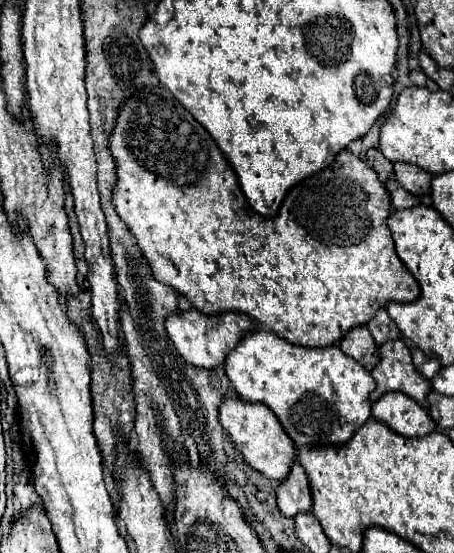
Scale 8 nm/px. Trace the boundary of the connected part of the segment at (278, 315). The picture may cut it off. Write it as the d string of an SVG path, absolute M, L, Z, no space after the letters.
M144 87L142 91L138 91L134 97L130 97L122 105L122 111L116 121L116 129L112 131L112 137L110 137L110 149L112 149L112 155L116 157L116 167L118 167L118 185L114 189L116 213L120 215L120 219L124 223L128 223L130 231L134 233L144 257L152 265L154 277L160 283L174 287L180 295L184 295L194 305L194 309L198 309L204 315L240 311L240 313L246 313L252 319L256 319L262 329L272 331L278 337L286 339L294 345L328 347L328 345L336 345L344 337L344 333L348 333L352 327L368 325L368 321L376 315L376 311L380 307L388 305L388 301L410 303L410 301L416 301L420 295L418 281L412 277L412 273L404 267L404 263L400 261L400 257L394 251L392 233L386 223L388 215L390 215L390 193L386 191L386 185L378 179L376 171L364 159L352 155L348 149L344 149L336 157L334 167L328 167L328 169L304 179L302 183L298 183L286 195L286 199L280 207L280 213L274 219L260 217L248 205L248 201L238 185L236 173L234 173L234 169L230 169L230 163L224 157L224 153L214 145L214 139L208 133L204 133L202 125L170 95L168 89L164 89L164 95L162 95L162 87Z

